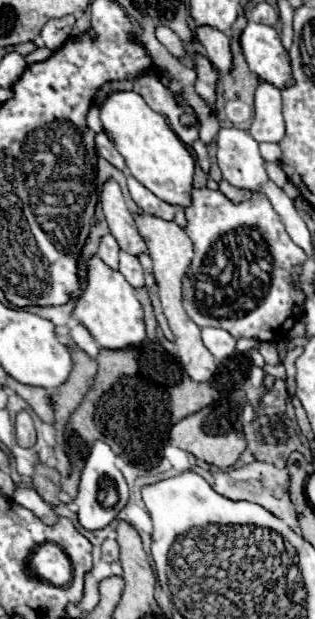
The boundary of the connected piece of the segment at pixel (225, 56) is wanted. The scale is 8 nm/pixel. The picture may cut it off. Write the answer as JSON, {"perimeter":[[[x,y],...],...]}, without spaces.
{"perimeter":[[[199,26],[197,28],[197,38],[199,42],[205,46],[209,60],[213,62],[213,66],[221,72],[227,74],[233,68],[233,54],[231,54],[231,42],[229,38],[209,26]]]}

